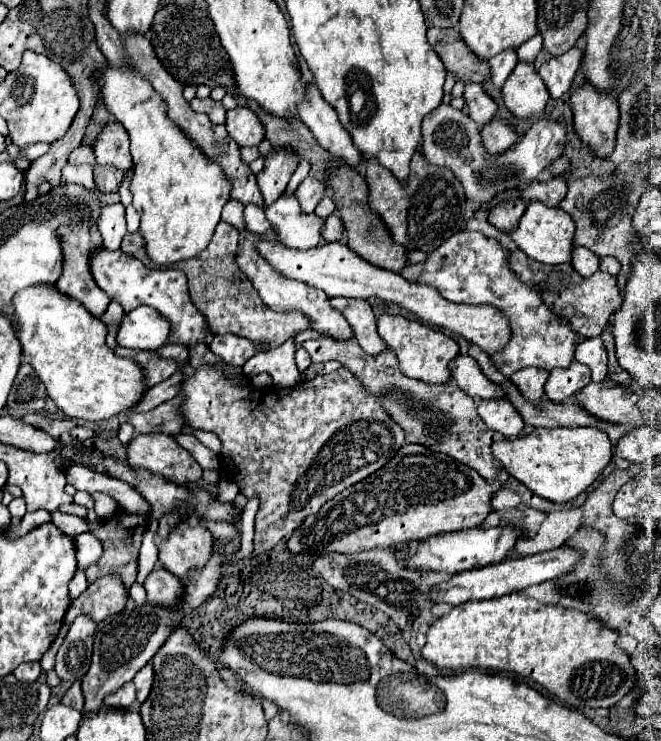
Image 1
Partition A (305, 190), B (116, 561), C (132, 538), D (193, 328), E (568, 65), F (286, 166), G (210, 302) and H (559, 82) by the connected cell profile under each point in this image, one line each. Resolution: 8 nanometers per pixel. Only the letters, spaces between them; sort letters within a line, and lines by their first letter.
A
B C
D
E H
F
G

